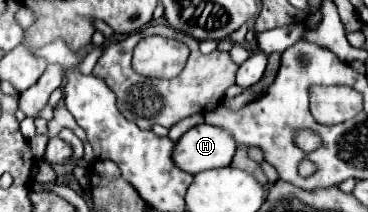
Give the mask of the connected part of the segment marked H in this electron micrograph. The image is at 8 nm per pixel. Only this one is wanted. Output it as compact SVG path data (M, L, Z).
M197 124L187 130L173 150L173 162L183 172L199 174L211 168L229 166L235 154L237 142L229 132L217 126Z

